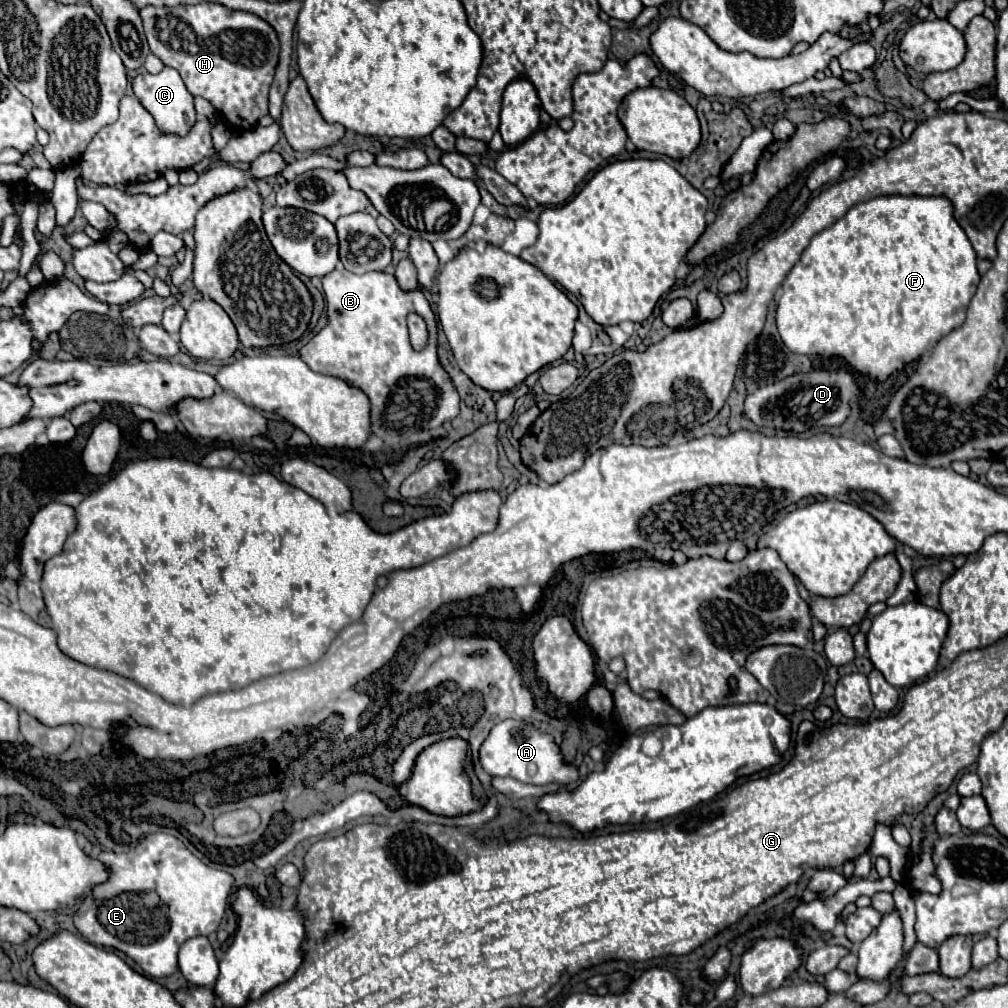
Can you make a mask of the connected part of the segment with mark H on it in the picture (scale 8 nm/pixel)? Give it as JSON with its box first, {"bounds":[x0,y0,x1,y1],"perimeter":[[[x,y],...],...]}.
{"bounds":[141,2,279,130],"perimeter":[[[213,2],[175,8],[145,6],[141,18],[151,52],[181,74],[193,96],[209,100],[231,128],[249,130],[269,112],[267,98],[279,60],[279,40],[265,20]]]}

